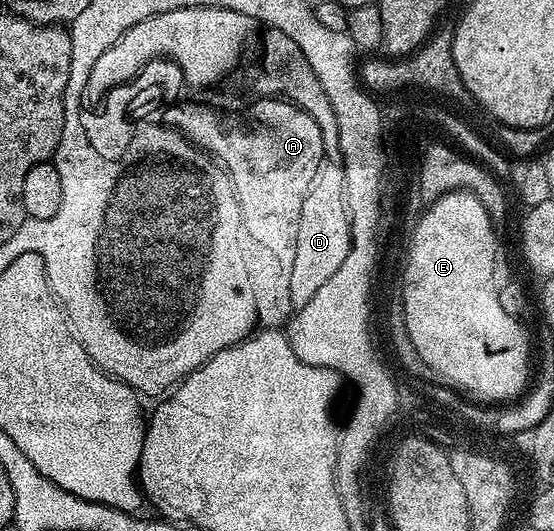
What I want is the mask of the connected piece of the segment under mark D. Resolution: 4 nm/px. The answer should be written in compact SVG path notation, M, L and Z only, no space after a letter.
M315 95L307 102L306 110L321 132L322 157L318 160L316 174L309 183L309 192L301 205L297 227L297 247L294 251L293 270L289 277L289 297L292 310L298 311L309 303L317 290L325 285L341 267L351 246L350 217L347 216L344 195L344 159L341 155L337 117L332 104L323 95Z

